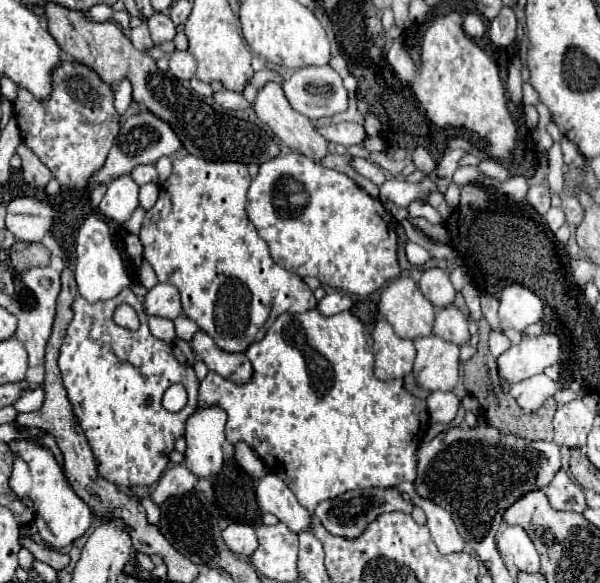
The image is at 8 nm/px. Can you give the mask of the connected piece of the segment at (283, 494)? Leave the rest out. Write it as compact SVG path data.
M267 474L257 486L257 504L263 512L277 516L293 532L303 532L311 526L311 516L297 502L295 494L275 474Z

